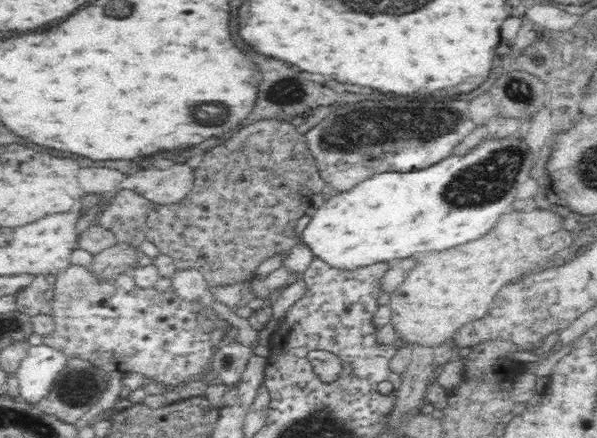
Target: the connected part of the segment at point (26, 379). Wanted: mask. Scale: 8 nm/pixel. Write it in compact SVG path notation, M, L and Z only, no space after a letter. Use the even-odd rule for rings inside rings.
M32 346L20 360L16 371L20 388L19 398L31 403L45 398L67 361L66 356L48 346Z

